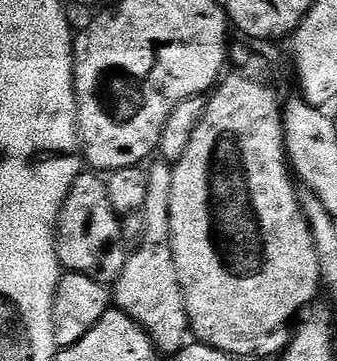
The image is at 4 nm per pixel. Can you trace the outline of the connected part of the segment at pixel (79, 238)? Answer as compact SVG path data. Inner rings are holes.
M85 171L73 184L65 206L61 209L61 219L57 227L57 258L61 261L62 270L82 273L102 283L116 283L119 275L127 268L127 246L121 234L121 218L117 216L115 207L111 207L111 198L107 195L105 183L104 176Z

